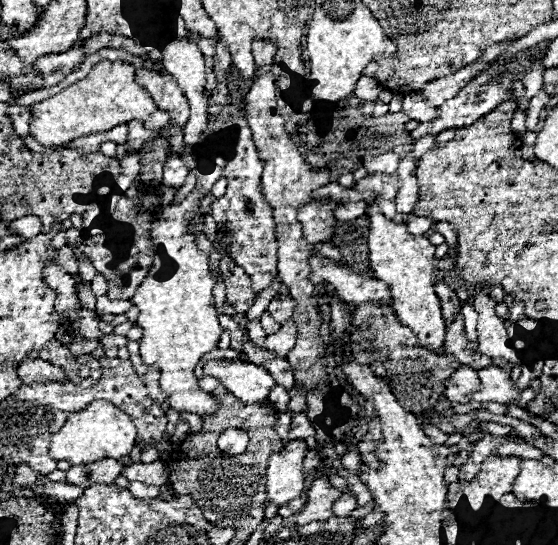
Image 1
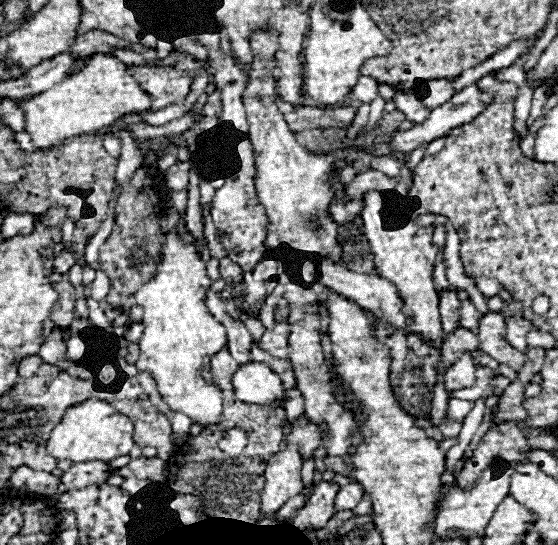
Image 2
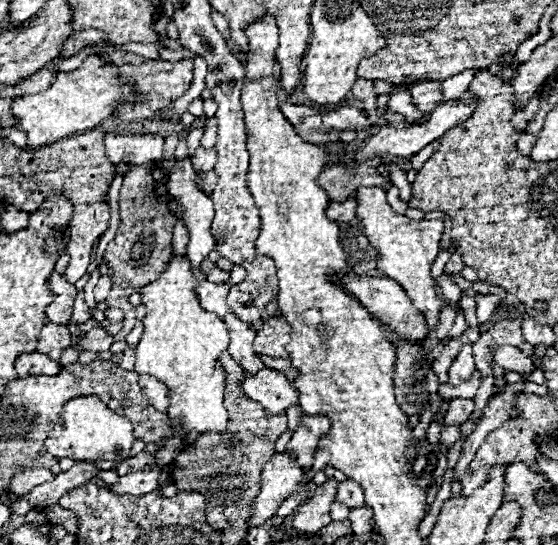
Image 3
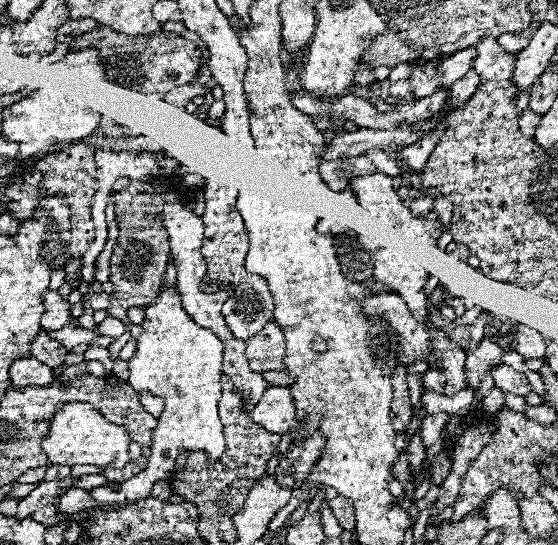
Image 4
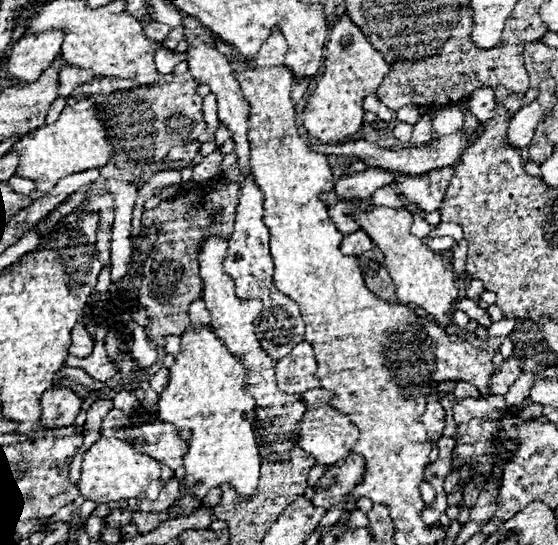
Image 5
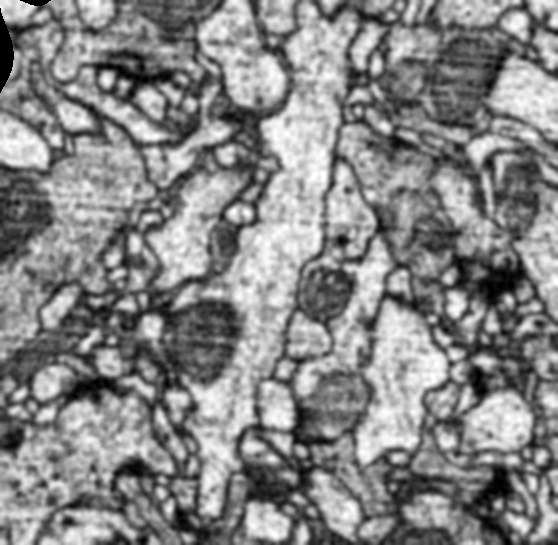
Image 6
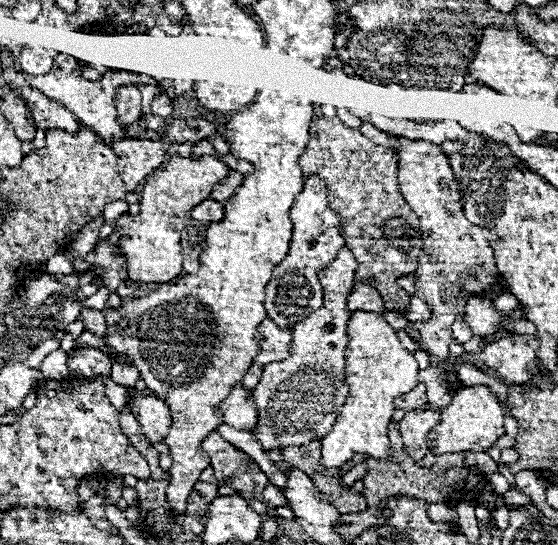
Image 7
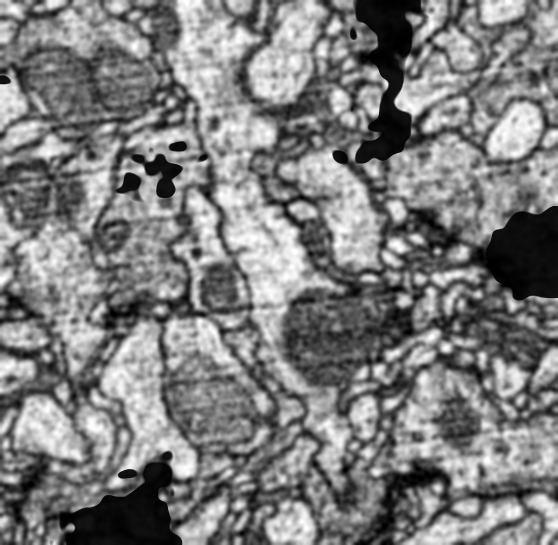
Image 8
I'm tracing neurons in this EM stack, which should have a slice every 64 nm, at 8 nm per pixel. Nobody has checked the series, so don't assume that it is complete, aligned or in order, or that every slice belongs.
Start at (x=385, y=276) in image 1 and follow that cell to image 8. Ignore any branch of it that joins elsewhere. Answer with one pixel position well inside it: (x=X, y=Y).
(x=357, y=229)

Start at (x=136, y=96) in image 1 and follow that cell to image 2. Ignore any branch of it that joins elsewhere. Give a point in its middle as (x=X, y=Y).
(x=82, y=104)

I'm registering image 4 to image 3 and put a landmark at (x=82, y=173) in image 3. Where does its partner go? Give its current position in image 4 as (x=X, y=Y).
(x=77, y=186)

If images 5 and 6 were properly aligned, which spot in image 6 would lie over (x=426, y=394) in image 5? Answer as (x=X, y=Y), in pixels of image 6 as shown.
(x=181, y=369)

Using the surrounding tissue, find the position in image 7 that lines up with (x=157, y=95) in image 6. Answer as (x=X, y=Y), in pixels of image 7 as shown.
(x=128, y=92)

